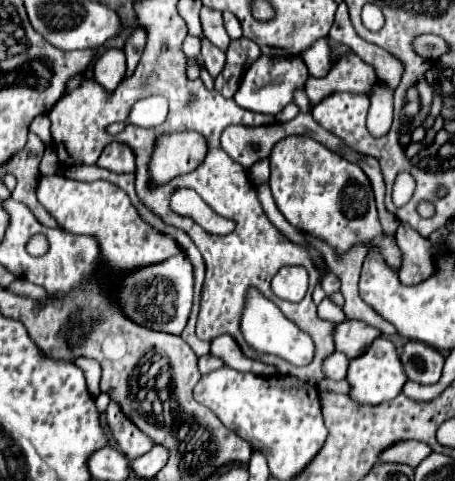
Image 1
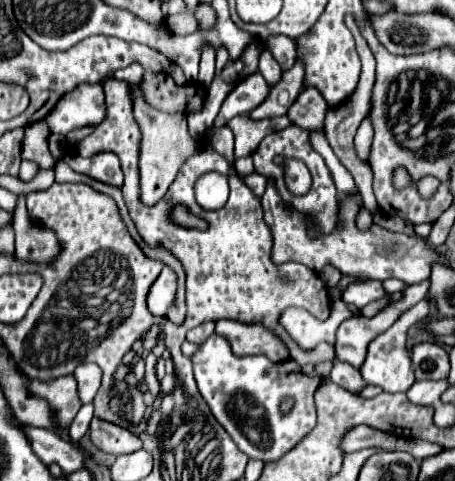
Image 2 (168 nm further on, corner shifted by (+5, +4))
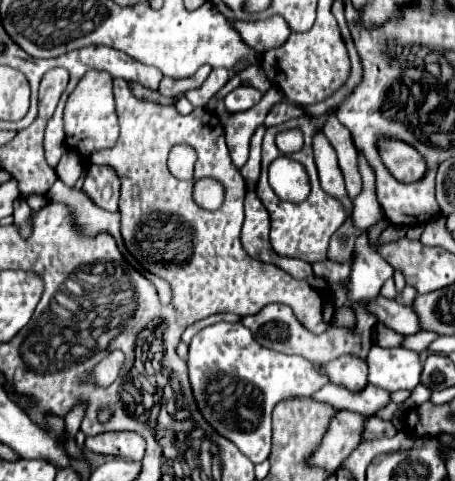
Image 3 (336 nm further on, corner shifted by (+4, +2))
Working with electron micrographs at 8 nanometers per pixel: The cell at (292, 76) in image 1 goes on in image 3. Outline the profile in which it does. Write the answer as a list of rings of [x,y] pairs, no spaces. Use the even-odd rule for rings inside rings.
[[[241,85],[241,87],[237,87],[235,91],[231,91],[231,93],[225,97],[225,107],[227,107],[231,113],[247,111],[247,109],[251,109],[255,103],[259,103],[261,97],[263,97],[261,91],[249,87],[249,85]]]

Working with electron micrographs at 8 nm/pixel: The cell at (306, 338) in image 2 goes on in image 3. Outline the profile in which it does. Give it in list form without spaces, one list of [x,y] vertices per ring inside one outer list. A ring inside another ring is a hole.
[[[221,321],[209,325],[189,343],[187,371],[201,415],[253,463],[263,463],[271,453],[271,411],[281,397],[309,397],[327,385],[327,377],[317,369],[319,365],[303,357],[285,357],[257,345],[251,331],[241,323]]]

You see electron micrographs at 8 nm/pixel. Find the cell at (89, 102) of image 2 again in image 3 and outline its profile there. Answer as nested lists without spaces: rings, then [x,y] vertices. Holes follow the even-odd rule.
[[[91,71],[85,73],[85,77],[77,83],[75,91],[69,95],[65,105],[65,135],[67,135],[67,149],[75,151],[83,161],[83,173],[79,181],[73,185],[75,189],[83,187],[87,169],[89,169],[89,155],[93,155],[99,149],[109,149],[115,145],[119,137],[119,125],[117,125],[117,113],[115,113],[115,99],[113,99],[113,77],[105,71]]]

